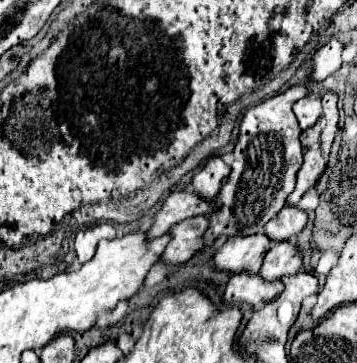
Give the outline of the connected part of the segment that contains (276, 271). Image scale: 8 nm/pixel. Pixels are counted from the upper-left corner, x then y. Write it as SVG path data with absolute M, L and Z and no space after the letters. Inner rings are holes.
M296 240L274 242L272 250L266 254L260 276L264 280L278 280L288 274L296 274L302 270L302 252L296 248Z

